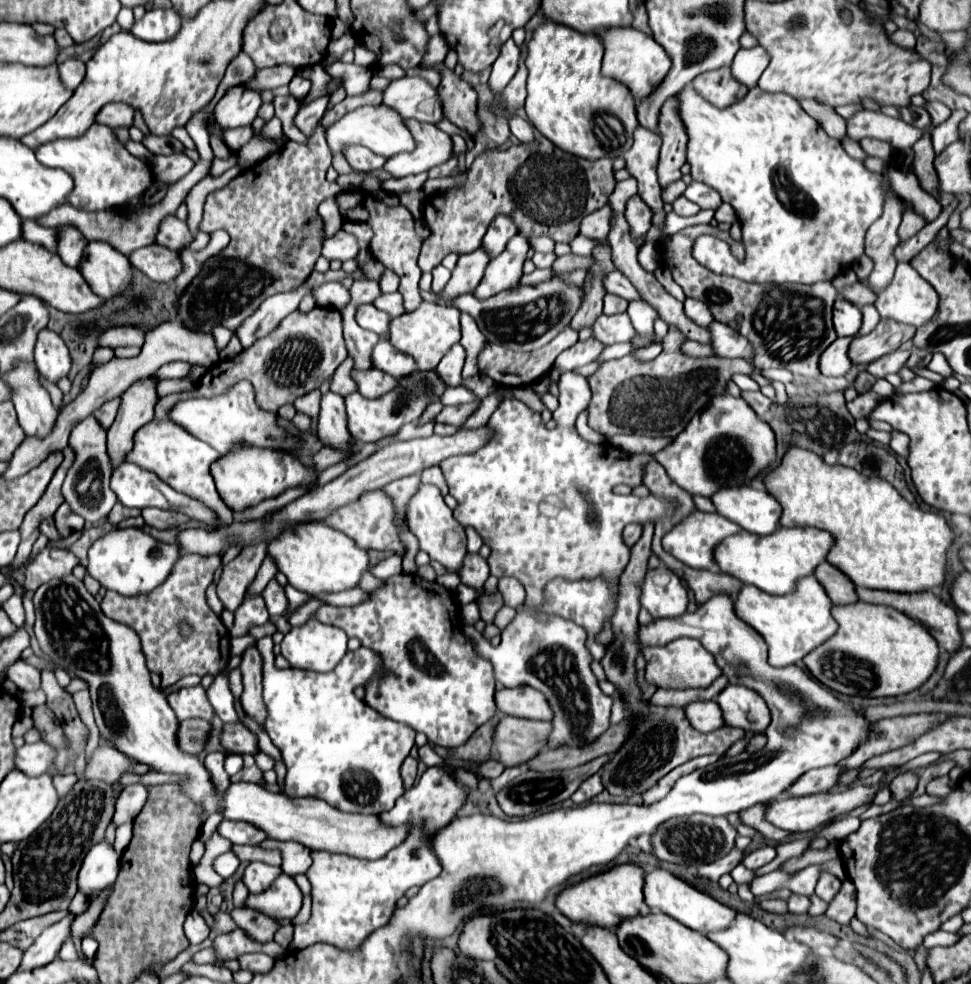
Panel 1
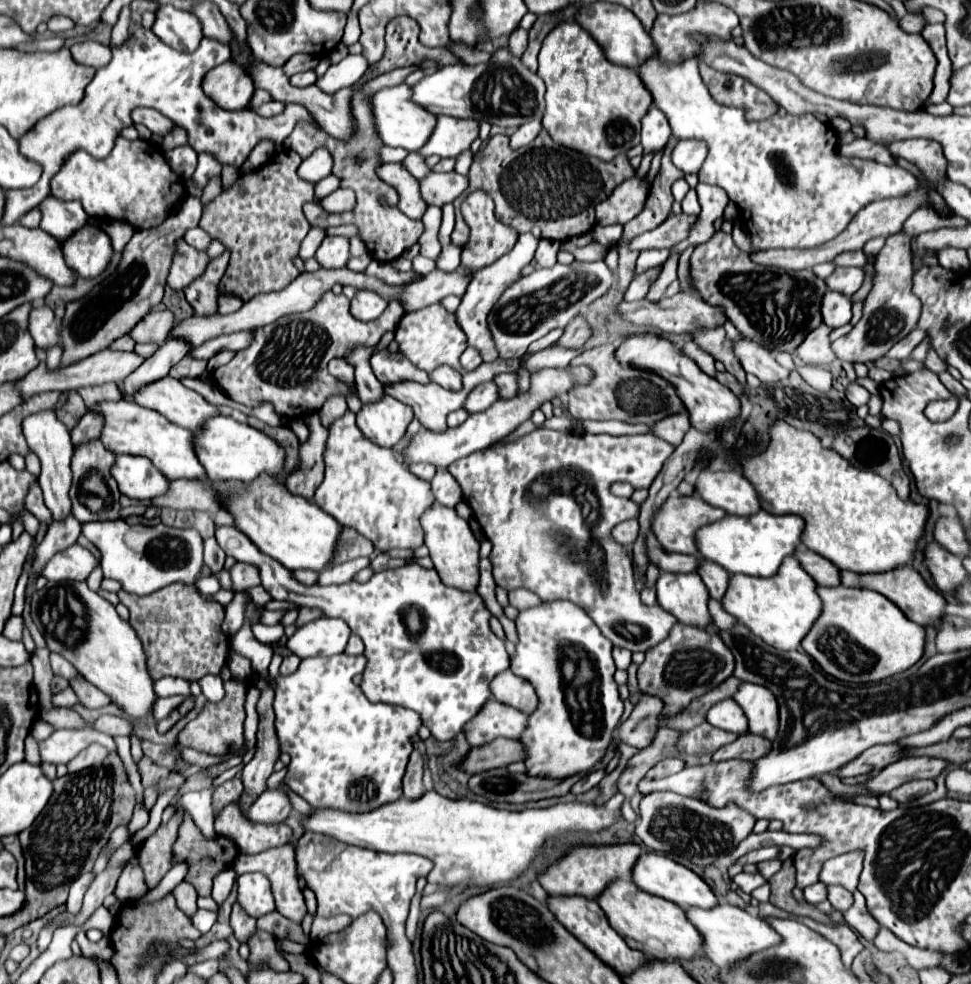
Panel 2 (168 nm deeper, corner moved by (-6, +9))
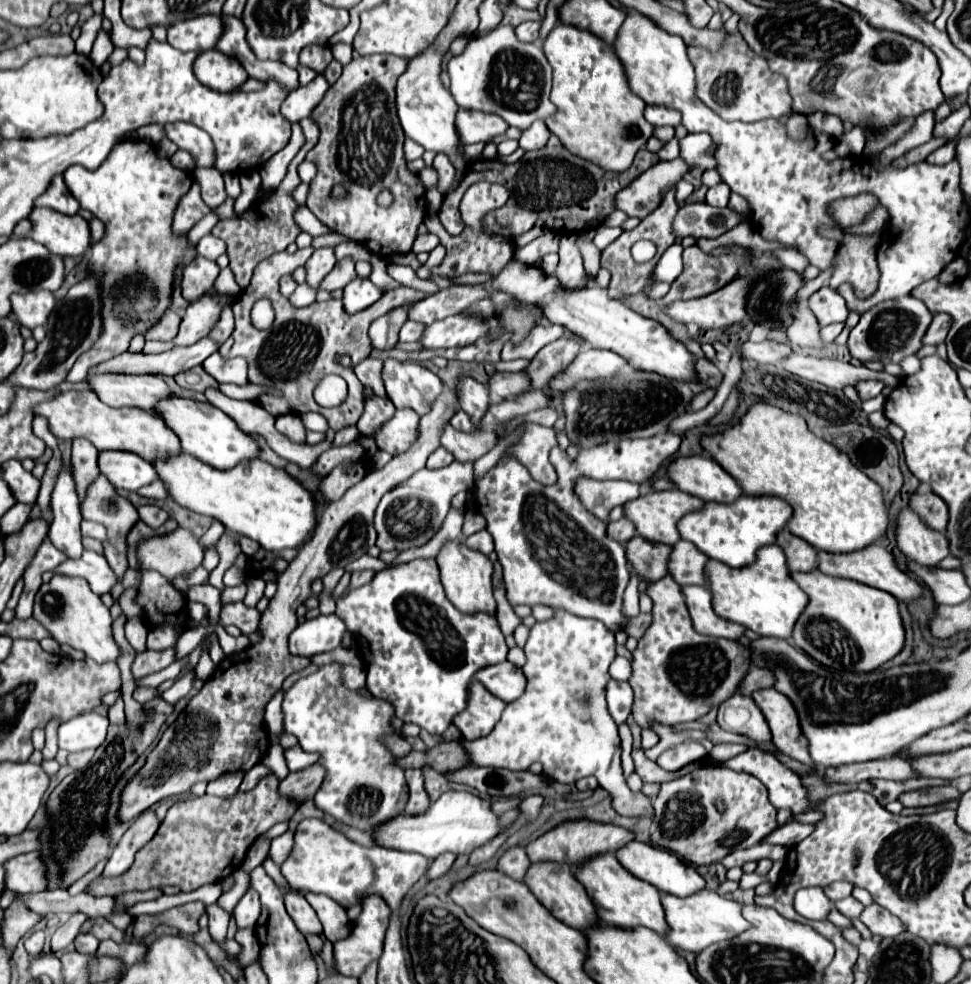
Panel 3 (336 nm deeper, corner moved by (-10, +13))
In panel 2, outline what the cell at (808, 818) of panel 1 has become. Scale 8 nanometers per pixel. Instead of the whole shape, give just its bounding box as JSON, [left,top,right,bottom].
[864,757,950,793]

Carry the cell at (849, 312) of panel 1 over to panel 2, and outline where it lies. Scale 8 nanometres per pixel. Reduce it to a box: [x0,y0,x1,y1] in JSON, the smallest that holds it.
[820,291,852,329]

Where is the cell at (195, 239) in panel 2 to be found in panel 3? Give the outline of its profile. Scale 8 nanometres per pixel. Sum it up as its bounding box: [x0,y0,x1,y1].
[196,235,226,259]

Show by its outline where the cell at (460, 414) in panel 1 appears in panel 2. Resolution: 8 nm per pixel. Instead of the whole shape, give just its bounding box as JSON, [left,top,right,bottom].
[464,381,498,413]

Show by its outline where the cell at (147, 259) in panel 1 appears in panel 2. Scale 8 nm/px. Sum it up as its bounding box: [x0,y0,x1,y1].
[168,241,210,291]

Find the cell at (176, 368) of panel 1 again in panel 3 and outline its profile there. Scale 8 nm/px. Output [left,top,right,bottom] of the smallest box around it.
[174,365,218,391]

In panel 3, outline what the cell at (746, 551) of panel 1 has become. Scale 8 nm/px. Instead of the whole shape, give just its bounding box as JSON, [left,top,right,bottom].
[678,497,792,567]

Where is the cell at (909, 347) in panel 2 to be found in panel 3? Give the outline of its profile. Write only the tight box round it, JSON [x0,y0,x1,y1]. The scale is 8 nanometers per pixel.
[922,313,952,345]

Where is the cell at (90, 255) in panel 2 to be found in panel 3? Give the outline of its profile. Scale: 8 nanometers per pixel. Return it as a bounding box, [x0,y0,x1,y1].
[32,207,92,257]

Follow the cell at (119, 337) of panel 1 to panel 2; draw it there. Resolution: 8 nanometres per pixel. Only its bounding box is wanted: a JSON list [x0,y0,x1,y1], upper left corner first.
[130,311,174,345]

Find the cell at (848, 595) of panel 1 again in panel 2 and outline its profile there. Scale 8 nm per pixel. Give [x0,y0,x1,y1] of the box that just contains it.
[794,545,840,587]

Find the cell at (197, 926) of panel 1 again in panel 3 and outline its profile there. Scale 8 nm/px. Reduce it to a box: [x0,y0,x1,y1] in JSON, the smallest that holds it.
[216,869,248,913]

